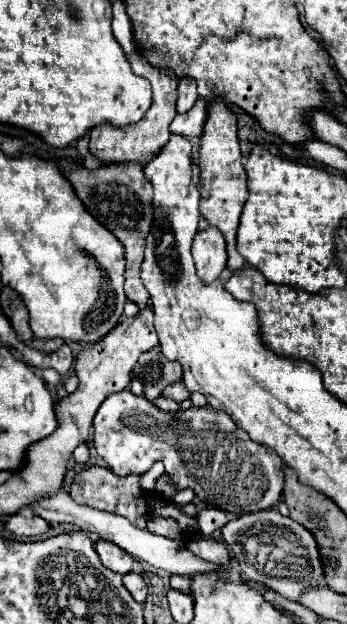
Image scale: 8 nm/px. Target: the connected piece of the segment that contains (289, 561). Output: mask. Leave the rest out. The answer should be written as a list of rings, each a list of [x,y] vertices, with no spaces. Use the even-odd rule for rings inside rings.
[[[261,510],[229,520],[221,528],[221,540],[229,544],[231,554],[247,580],[267,584],[289,600],[297,600],[305,588],[325,584],[323,566],[313,534],[295,520],[281,516],[277,510]]]

